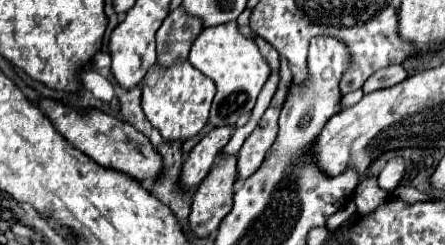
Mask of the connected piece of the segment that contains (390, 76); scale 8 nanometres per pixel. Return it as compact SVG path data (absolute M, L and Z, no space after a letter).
M391 65L387 69L379 69L375 71L363 85L363 93L371 93L375 89L381 89L381 87L391 87L391 85L397 85L399 81L403 81L407 77L405 69L401 65Z

